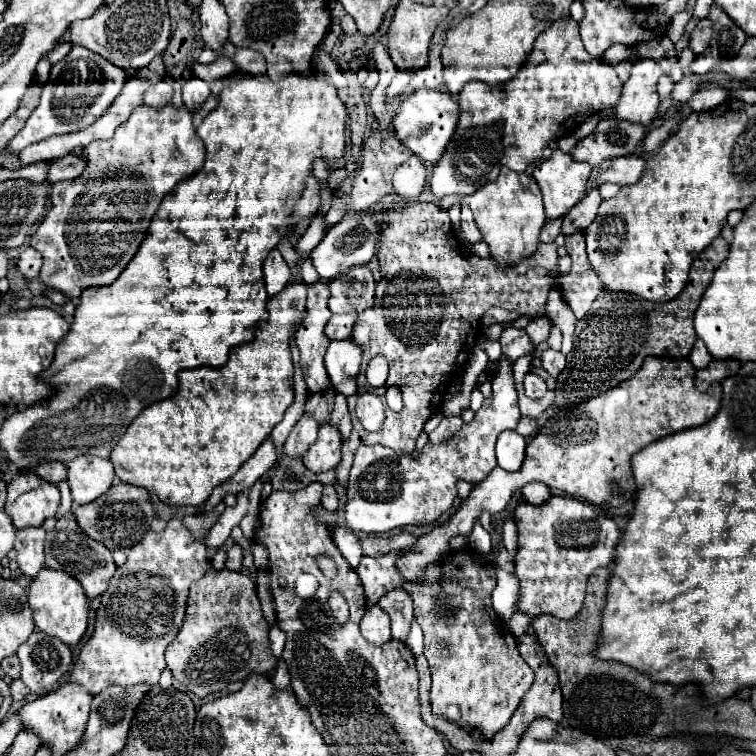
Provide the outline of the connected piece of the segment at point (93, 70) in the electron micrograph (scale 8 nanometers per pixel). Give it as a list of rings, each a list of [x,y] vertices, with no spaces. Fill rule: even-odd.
[[[72,46],[66,60],[60,60],[52,66],[50,78],[42,86],[42,98],[38,108],[30,114],[26,126],[22,128],[20,134],[14,136],[8,148],[14,148],[14,152],[20,152],[22,148],[34,142],[46,140],[56,134],[70,134],[94,124],[106,112],[106,108],[116,100],[126,80],[128,80],[126,70],[110,64],[102,56],[82,46]]]

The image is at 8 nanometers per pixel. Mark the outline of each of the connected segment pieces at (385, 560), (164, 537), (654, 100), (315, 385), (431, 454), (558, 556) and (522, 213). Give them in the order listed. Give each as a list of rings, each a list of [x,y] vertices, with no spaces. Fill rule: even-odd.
[[[388,552],[378,558],[364,556],[362,562],[358,564],[356,574],[362,580],[368,604],[372,604],[372,598],[382,598],[386,592],[394,588],[404,588],[412,596],[414,614],[424,632],[424,656],[432,670],[430,698],[432,698],[434,716],[454,722],[462,730],[478,732],[484,742],[492,740],[496,732],[500,732],[510,722],[514,710],[518,708],[518,704],[522,702],[526,690],[532,686],[532,680],[534,680],[534,672],[518,652],[516,638],[510,634],[508,626],[498,618],[498,614],[492,608],[490,594],[496,586],[496,570],[482,566],[478,554],[456,552],[444,564],[434,562],[430,570],[426,570],[426,580],[422,584],[406,584],[398,576],[398,570],[394,568],[396,558],[398,558],[398,552]]]
[[[240,492],[238,494],[238,504],[234,508],[226,508],[218,522],[212,524],[212,528],[208,530],[208,534],[204,536],[204,540],[196,540],[190,530],[182,524],[180,518],[172,518],[168,522],[168,526],[162,532],[148,532],[128,554],[126,564],[122,566],[122,574],[116,574],[110,580],[110,588],[102,594],[102,604],[96,610],[96,630],[92,634],[92,638],[84,644],[70,680],[76,684],[82,684],[86,690],[90,690],[92,696],[100,694],[104,688],[118,684],[118,686],[134,686],[134,684],[158,684],[158,678],[162,674],[162,670],[166,668],[164,662],[164,650],[166,646],[176,638],[176,634],[180,632],[180,626],[184,622],[184,614],[186,614],[186,604],[188,604],[188,590],[190,586],[200,580],[208,568],[210,568],[210,560],[208,560],[208,550],[216,550],[222,548],[224,542],[230,536],[230,530],[240,524],[240,520],[244,518],[248,508],[248,492]]]
[[[644,58],[632,66],[632,74],[622,88],[622,96],[612,110],[612,118],[628,120],[648,128],[658,112],[658,92],[656,84],[660,78],[660,62]]]
[[[316,282],[316,284],[310,284],[308,286],[308,302],[306,302],[306,308],[308,308],[308,314],[306,314],[306,320],[302,322],[302,326],[298,328],[296,332],[296,344],[300,348],[300,364],[302,364],[302,370],[304,370],[304,380],[306,380],[306,388],[308,392],[316,394],[316,392],[324,392],[332,388],[330,380],[328,380],[328,374],[326,374],[326,368],[324,368],[324,354],[326,354],[326,348],[328,348],[328,340],[324,336],[324,326],[328,324],[332,312],[328,310],[328,298],[330,298],[330,292],[328,292],[328,284],[322,284],[322,282]]]
[[[502,358],[498,374],[492,378],[492,396],[484,400],[474,420],[470,424],[462,424],[462,428],[446,442],[442,444],[428,442],[418,456],[398,454],[386,446],[360,446],[356,450],[354,464],[350,470],[350,480],[348,480],[348,502],[344,510],[348,528],[352,528],[354,532],[364,532],[364,534],[384,534],[402,526],[436,524],[440,516],[452,508],[458,496],[458,486],[456,486],[458,480],[480,484],[496,468],[496,454],[494,454],[496,438],[504,430],[514,430],[518,420],[520,420],[520,410],[518,410],[518,394],[516,394],[514,378],[512,378],[512,364],[506,358]]]
[[[550,496],[548,502],[534,506],[528,502],[518,504],[514,510],[514,522],[518,526],[518,552],[514,556],[516,578],[520,580],[520,606],[518,610],[536,618],[542,614],[550,614],[556,618],[574,618],[578,608],[582,608],[586,580],[588,576],[602,566],[610,566],[614,560],[614,550],[620,540],[620,530],[610,518],[594,518],[590,506],[582,504],[574,498]]]
[[[502,168],[498,180],[482,186],[472,196],[468,196],[468,206],[474,212],[474,222],[482,232],[482,240],[490,248],[490,258],[496,262],[498,268],[516,266],[538,250],[546,214],[540,188],[532,180],[532,176]]]

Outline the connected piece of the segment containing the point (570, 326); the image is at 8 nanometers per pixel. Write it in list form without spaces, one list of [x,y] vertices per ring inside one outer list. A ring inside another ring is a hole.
[[[552,288],[550,296],[548,296],[548,302],[546,302],[546,310],[548,310],[548,316],[554,318],[554,324],[562,330],[562,352],[570,352],[572,348],[572,338],[574,338],[574,328],[576,328],[576,316],[572,314],[570,306],[562,300],[562,294],[558,288]]]

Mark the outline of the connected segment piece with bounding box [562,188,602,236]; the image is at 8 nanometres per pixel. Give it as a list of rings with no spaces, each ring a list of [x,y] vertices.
[[[592,188],[586,198],[576,206],[572,208],[564,222],[562,222],[562,234],[564,236],[572,236],[574,232],[582,232],[588,228],[588,224],[596,218],[596,212],[598,212],[598,206],[600,206],[602,198],[600,198],[600,192],[598,188]]]

